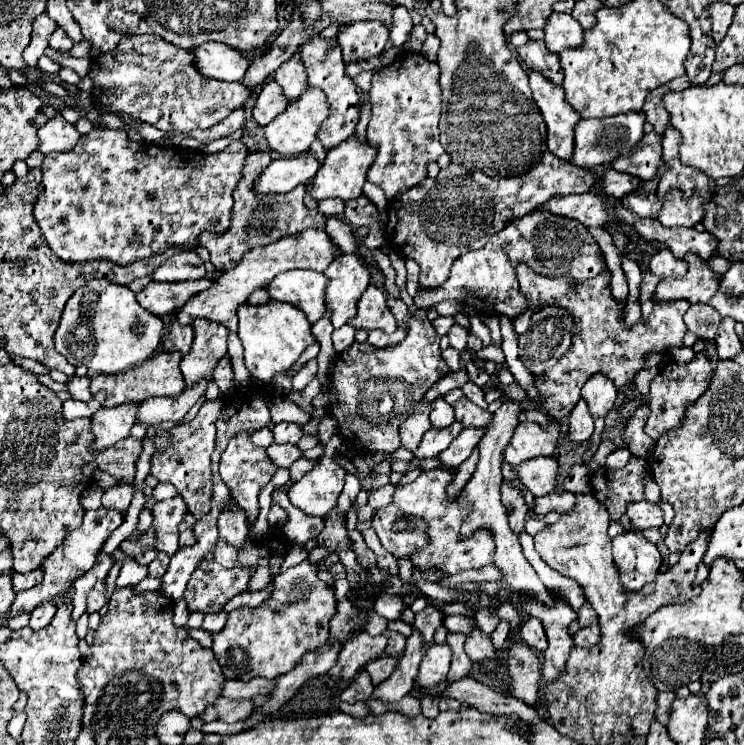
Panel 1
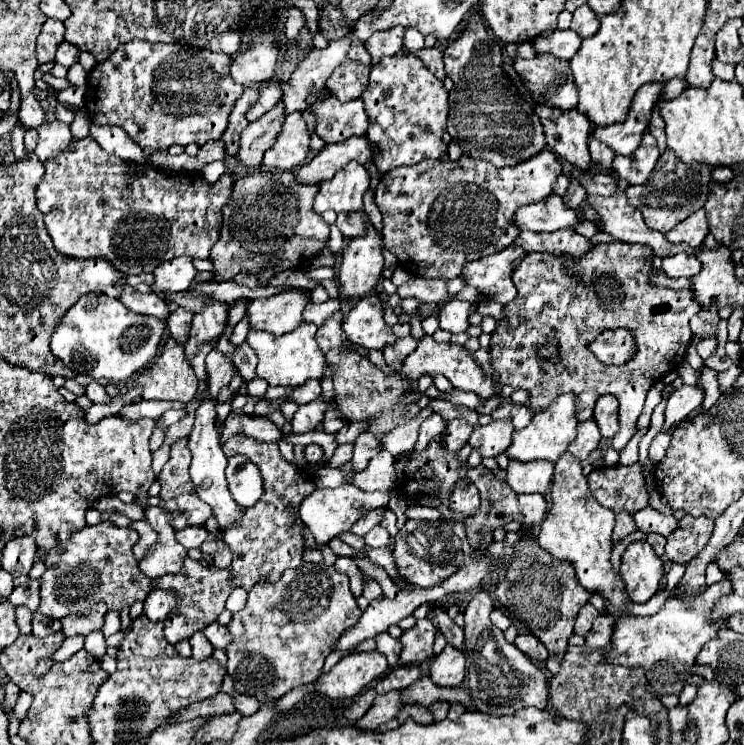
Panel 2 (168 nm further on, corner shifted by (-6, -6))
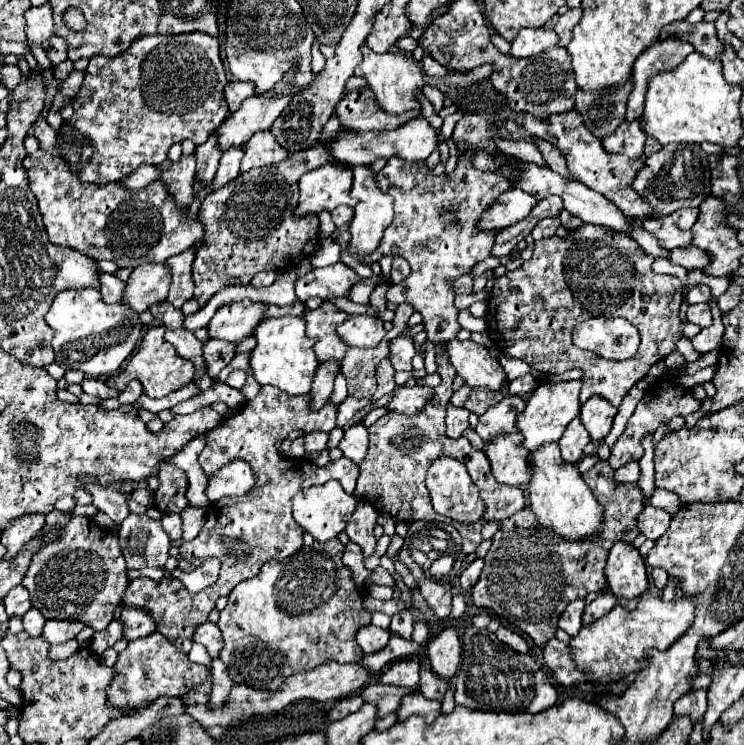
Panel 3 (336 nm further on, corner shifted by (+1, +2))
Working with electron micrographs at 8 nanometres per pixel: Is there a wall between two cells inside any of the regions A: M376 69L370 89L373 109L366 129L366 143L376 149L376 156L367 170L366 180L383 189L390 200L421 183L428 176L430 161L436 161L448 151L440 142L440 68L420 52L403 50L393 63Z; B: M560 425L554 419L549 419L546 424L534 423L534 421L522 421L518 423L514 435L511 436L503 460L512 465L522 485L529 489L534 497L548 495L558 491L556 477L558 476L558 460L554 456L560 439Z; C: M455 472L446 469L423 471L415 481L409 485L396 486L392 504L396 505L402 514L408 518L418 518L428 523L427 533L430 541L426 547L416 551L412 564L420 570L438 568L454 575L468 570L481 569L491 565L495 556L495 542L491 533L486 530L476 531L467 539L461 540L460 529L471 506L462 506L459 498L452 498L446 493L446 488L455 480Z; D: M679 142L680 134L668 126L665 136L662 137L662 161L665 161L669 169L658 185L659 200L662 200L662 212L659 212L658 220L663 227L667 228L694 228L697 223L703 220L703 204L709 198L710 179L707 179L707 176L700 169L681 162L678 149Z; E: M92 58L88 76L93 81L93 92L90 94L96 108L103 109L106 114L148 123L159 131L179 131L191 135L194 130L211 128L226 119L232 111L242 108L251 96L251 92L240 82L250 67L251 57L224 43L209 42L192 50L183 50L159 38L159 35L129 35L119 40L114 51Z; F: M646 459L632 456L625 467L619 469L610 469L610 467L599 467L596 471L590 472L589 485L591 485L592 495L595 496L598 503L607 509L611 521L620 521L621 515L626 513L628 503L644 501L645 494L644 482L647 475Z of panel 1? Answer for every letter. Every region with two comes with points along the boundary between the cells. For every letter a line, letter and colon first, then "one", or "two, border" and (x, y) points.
A: one
B: two, border (553, 456), (539, 455), (527, 458), (513, 466)
C: one
D: one
E: two, border (190, 50), (194, 66), (205, 76), (224, 81), (239, 82)
F: one

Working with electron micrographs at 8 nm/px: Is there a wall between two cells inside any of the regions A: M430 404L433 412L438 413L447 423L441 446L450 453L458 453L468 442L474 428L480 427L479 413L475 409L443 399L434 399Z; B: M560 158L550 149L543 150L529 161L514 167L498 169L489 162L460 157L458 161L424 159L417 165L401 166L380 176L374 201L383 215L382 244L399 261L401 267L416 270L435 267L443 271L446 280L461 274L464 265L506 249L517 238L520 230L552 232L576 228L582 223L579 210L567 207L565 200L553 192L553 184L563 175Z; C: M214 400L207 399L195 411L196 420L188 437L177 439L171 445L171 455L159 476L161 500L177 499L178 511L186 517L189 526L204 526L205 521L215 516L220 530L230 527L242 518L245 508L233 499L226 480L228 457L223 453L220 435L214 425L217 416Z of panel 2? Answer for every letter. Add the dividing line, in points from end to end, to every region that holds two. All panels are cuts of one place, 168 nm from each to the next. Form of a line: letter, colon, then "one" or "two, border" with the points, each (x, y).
A: two, border (447, 423), (454, 419), (461, 419), (466, 420), (474, 427)
B: two, border (553, 194), (543, 200), (524, 204), (516, 209), (513, 214), (513, 220), (519, 230)
C: two, border (188, 437), (187, 445), (191, 453), (189, 476), (196, 494), (209, 506), (213, 514)

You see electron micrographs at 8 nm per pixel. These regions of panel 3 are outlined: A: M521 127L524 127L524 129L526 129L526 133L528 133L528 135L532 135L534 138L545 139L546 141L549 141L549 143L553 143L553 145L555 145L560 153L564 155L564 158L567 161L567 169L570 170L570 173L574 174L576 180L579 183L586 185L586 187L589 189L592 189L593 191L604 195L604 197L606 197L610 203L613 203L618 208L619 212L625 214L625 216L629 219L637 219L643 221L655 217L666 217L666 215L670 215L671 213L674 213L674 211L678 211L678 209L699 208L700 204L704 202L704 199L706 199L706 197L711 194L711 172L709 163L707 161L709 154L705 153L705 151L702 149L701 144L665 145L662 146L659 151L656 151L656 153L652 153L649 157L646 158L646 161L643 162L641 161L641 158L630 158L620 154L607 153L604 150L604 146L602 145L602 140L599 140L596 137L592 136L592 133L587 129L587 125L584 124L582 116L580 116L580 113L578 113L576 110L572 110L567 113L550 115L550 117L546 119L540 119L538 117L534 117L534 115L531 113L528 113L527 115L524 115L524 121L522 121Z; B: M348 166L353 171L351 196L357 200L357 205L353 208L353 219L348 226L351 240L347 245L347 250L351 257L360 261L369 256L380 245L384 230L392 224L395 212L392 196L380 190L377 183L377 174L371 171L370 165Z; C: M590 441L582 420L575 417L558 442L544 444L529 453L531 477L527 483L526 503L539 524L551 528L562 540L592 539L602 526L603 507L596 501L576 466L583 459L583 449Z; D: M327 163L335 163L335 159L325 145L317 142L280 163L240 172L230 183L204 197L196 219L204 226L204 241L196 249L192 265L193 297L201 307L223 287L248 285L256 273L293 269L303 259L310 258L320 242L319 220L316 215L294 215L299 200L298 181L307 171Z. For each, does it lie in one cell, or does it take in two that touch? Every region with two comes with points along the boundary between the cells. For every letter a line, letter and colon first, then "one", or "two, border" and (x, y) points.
A: two, border (645, 162), (634, 177), (632, 187), (653, 209), (656, 216)
B: one
C: two, border (558, 442), (557, 445), (561, 456), (567, 462), (575, 465)
D: one

